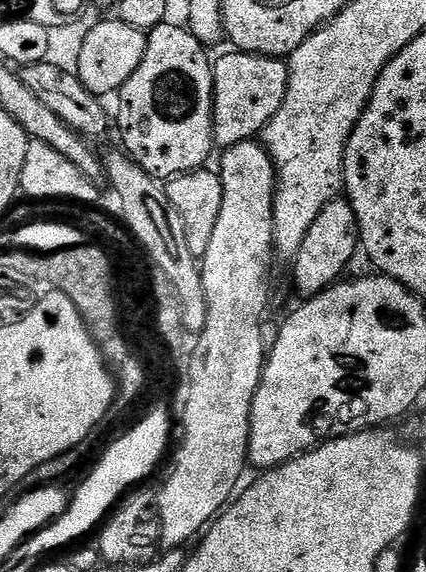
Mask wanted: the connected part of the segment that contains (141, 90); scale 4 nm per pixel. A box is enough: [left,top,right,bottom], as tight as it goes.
[115,20,215,180]

